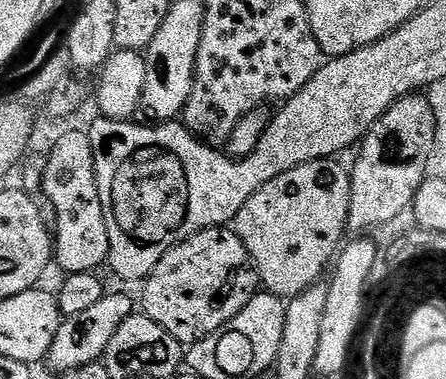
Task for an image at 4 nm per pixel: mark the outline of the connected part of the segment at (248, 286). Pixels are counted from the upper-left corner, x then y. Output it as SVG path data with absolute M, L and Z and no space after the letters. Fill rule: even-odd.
M235 228L207 229L186 239L166 255L162 255L158 267L154 267L154 271L143 282L142 313L143 316L154 319L159 325L166 327L166 331L170 331L170 335L174 335L174 339L178 339L181 343L195 343L223 329L228 321L246 308L261 285L260 274L256 272L256 266L248 255L248 248L236 234Z

